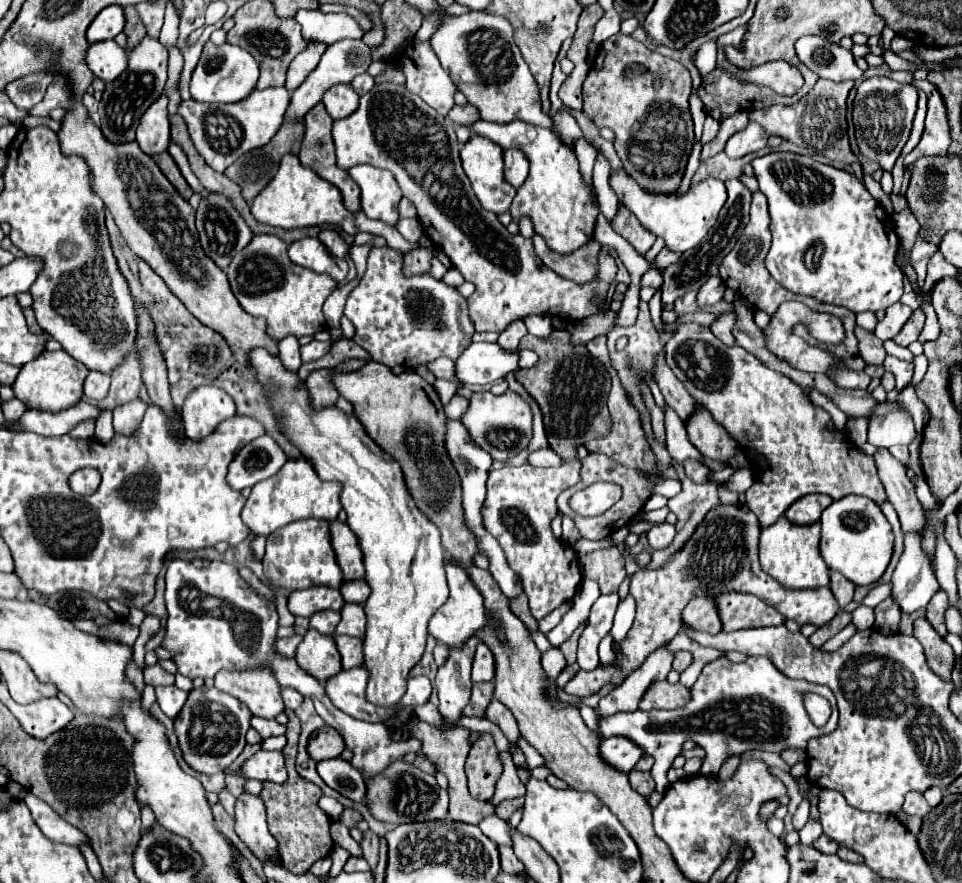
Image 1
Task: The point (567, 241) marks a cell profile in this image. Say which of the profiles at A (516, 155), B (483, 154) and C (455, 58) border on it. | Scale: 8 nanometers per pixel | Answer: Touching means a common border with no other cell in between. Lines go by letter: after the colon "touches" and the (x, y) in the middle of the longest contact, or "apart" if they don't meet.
A: touches (527, 160)
B: touches (489, 138)
C: touches (514, 120)

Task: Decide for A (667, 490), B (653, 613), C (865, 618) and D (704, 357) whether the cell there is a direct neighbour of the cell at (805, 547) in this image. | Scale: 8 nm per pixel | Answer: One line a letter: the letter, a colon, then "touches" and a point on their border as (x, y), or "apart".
A: apart
B: touches (775, 578)
C: apart
D: touches (774, 522)

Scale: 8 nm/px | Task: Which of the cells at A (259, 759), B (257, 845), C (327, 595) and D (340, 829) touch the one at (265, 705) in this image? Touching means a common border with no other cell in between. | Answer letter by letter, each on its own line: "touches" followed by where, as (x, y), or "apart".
A: apart
B: apart
C: apart
D: apart

